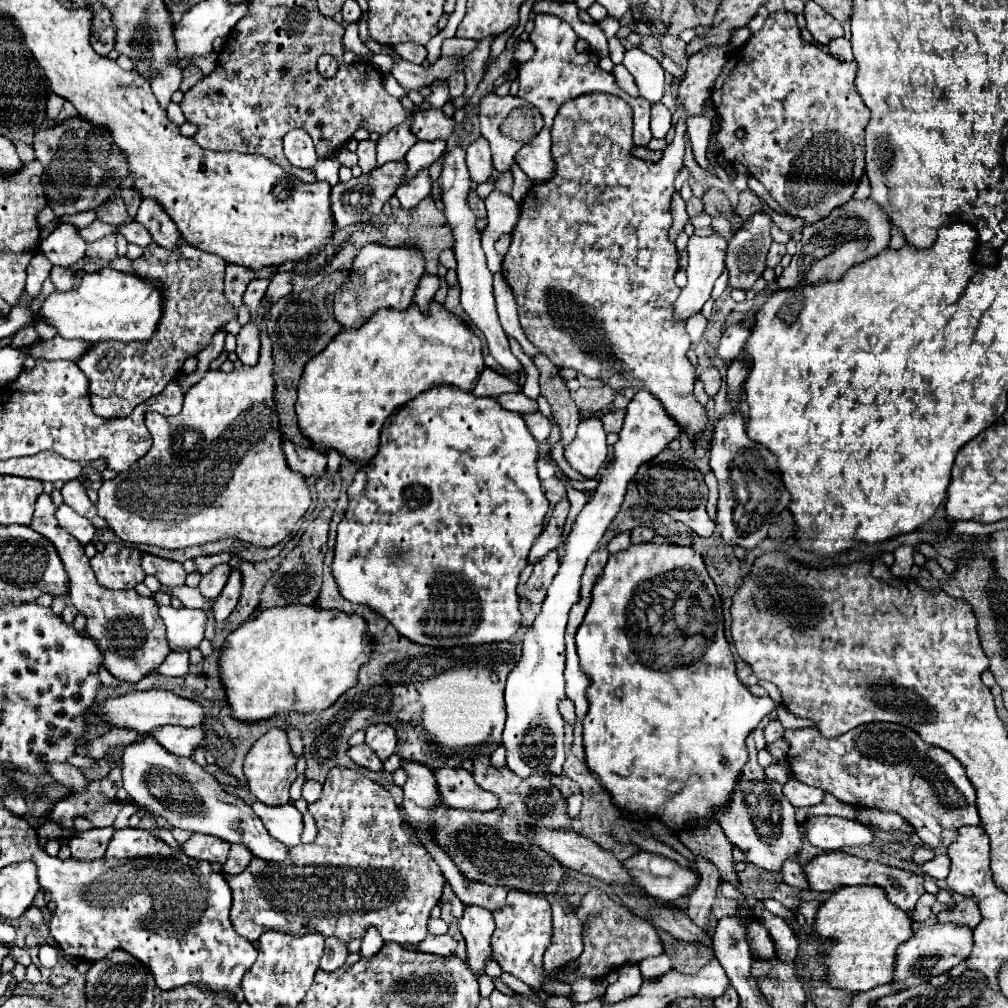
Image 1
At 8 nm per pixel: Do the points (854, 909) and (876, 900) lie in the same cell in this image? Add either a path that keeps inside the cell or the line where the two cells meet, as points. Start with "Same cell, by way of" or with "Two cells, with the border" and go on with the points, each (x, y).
Same cell, by way of (863, 899)

